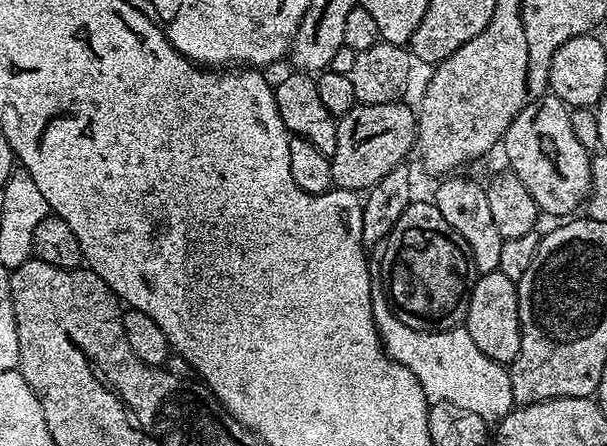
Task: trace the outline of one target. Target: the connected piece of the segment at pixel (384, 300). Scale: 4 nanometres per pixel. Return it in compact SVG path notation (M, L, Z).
M376 268L370 269L370 300L384 351L398 364L414 372L429 403L451 407L459 412L474 413L487 424L498 424L514 409L509 367L503 362L490 360L486 352L481 352L478 344L470 340L467 328L459 325L453 330L422 332L402 324L402 320L394 316L388 291Z

